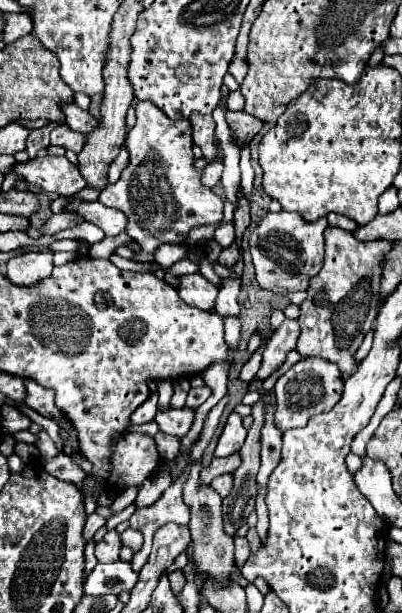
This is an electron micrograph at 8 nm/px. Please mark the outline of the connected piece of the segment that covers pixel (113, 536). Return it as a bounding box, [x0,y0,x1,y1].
[96,530,120,562]

